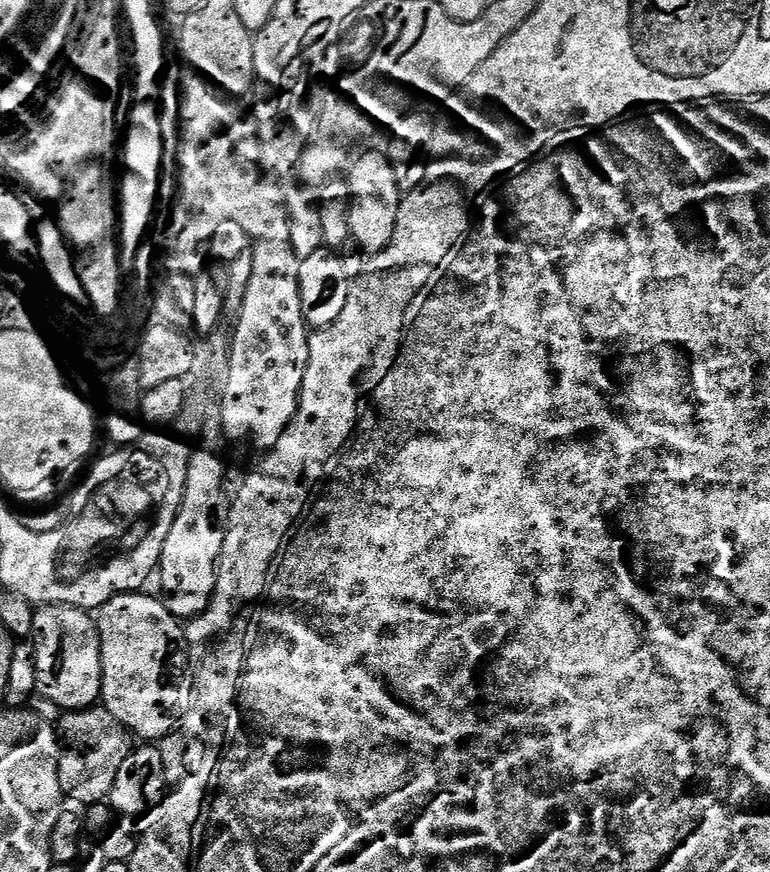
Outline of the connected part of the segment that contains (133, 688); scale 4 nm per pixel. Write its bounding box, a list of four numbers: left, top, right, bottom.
[95,592,189,742]

